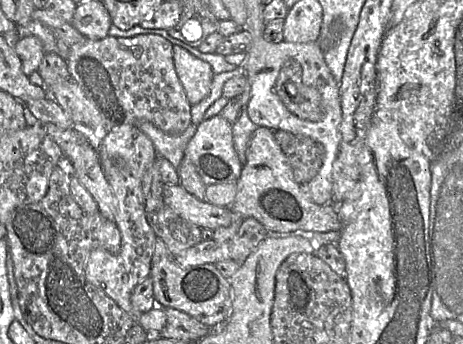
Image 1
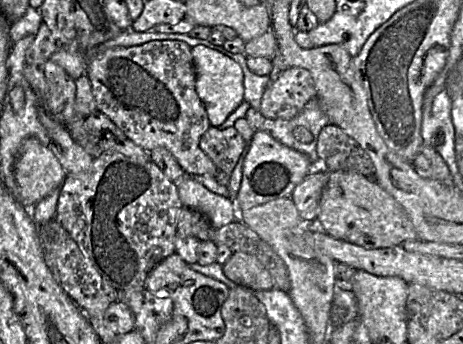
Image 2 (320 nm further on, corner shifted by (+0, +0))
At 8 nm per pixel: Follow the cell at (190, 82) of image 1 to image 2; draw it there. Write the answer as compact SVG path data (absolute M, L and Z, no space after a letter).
M206 46L191 48L197 72L196 92L203 102L211 126L219 127L244 101L243 71L233 59Z

